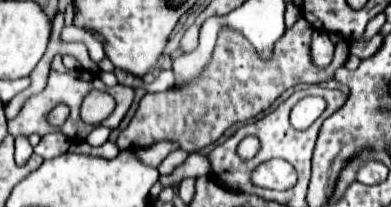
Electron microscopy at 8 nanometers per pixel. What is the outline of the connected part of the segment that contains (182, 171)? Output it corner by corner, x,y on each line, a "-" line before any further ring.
190,154
188,160
178,166
170,176
160,176
162,186
174,186
176,182
184,178
198,178
198,176
210,176
210,160
204,154

